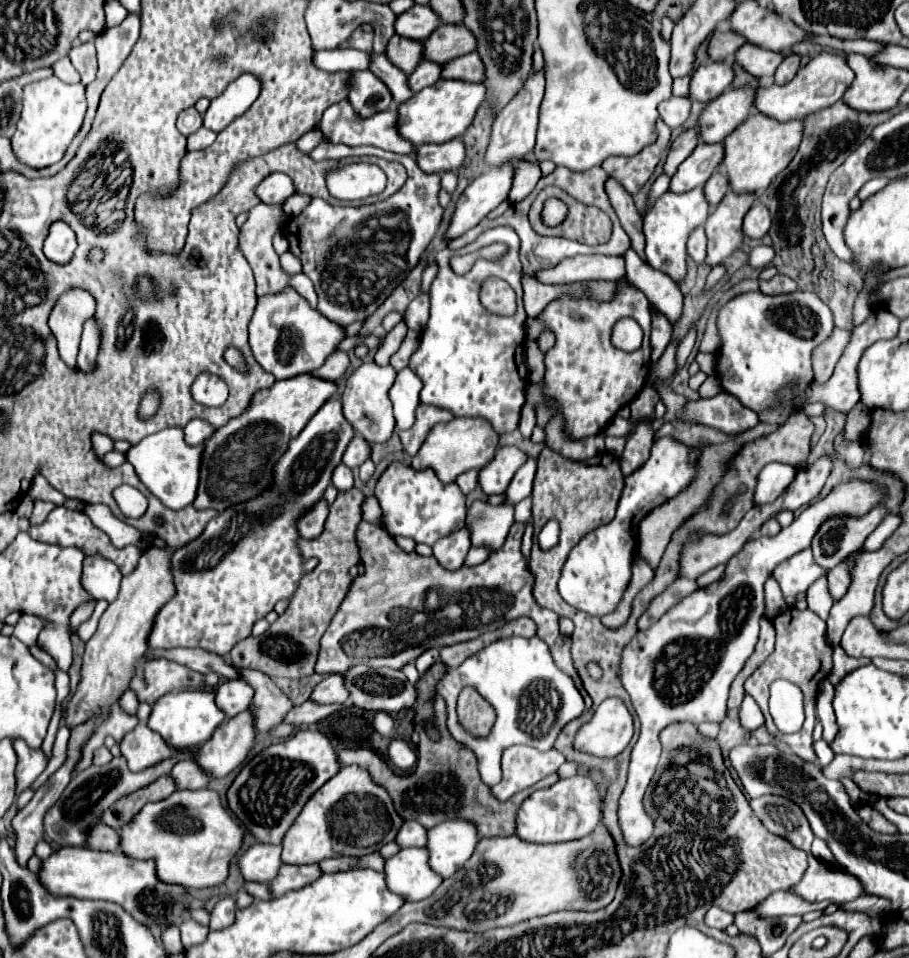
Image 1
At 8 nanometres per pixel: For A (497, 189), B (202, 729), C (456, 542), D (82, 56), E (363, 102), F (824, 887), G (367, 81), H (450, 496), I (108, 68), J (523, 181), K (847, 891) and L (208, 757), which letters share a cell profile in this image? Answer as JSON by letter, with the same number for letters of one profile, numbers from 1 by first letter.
{"A":1,"B":2,"C":3,"D":4,"E":5,"F":6,"G":5,"H":7,"I":8,"J":9,"K":6,"L":10}

